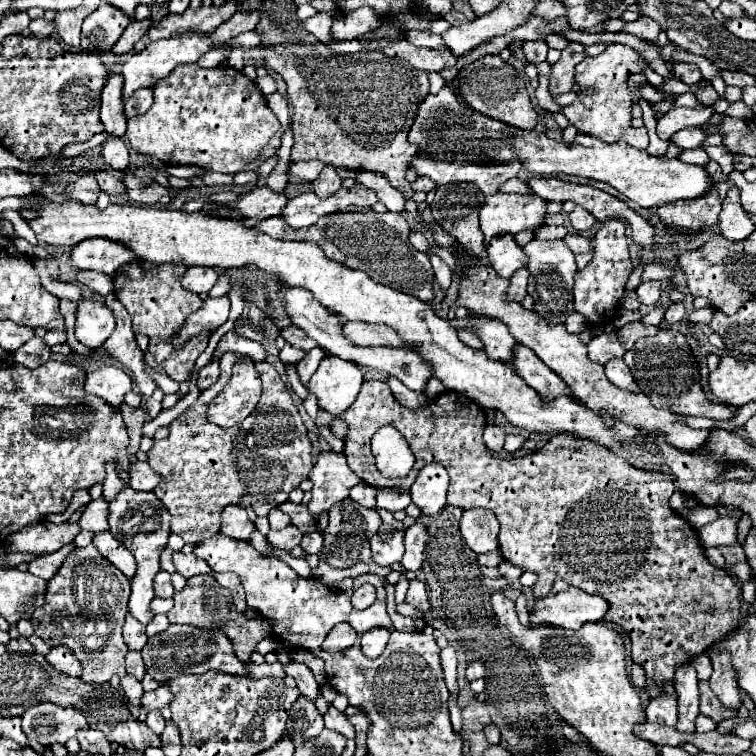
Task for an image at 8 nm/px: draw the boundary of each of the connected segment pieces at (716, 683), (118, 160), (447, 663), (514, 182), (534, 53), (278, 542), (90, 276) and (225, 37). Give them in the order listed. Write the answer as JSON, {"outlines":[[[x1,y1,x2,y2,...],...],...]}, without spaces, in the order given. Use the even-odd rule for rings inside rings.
{"outlines":[[[717,651,717,655,709,655,709,657,713,663,713,675,709,679,713,693,719,697,719,701,725,707,737,709,741,705,741,695,739,695,733,663,729,655,725,655,725,651]],[[111,137,103,143,103,151,101,151,105,163,111,167,111,169,117,169,117,171,123,171,127,165,129,165,129,151,123,143,123,139,117,139,117,137]],[[451,645,441,649,441,665,445,671,445,683,447,683,449,691,459,693,459,687,457,687,457,651]],[[511,177,509,181,505,181,505,183,499,187,499,191,501,191,501,193,521,193,521,195,531,195,529,185,523,183,523,181,519,181,517,177]],[[535,39,535,41,527,41,523,43,523,53,525,53,525,59,529,63,541,63,547,59,547,43,543,39]],[[289,525,281,531,269,531,269,535,267,535,271,545,275,545,277,549,285,549,285,551,291,551,295,545,299,545,301,537,303,537,303,533,295,525]],[[79,271,77,273,77,281,81,285,85,285,91,295,97,297,105,297,109,293,113,293,113,279,105,273,95,273,95,271]],[[237,11,233,15,233,19,229,19,227,23,223,23,221,27,215,29,215,33,211,33,209,37,215,41,215,43,225,43,225,41,231,41,233,37,237,37,239,33,245,33,245,31,253,31,259,23,259,11]]]}

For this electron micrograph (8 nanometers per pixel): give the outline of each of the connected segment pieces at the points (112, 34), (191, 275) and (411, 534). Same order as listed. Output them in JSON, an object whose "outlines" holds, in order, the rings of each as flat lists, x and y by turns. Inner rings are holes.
{"outlines":[[[103,1,83,23,81,47,89,53,107,53,117,43,127,25,129,17]],[[191,267,183,275,183,279,181,279,183,287,187,291,193,291,193,293,207,293,207,291,211,291,215,281,217,281,215,269,205,269,205,267]],[[415,523,409,529,405,529,405,555,401,559,401,565,407,571,421,569,425,543,427,543,427,529,421,523]]]}

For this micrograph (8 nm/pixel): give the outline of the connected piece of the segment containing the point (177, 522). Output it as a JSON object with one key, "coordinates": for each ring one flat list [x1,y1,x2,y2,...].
{"coordinates":[[225,353,219,381,201,391,199,399,169,425,169,437,155,441,153,449,147,453,149,465,163,477,153,493,173,517,171,533,181,535,183,541,191,545,219,533,221,511,227,505,253,507,259,517,267,517,273,507,287,501,289,493,307,479,313,467,311,441,301,415,293,405,291,391,277,369,267,361,257,363,257,371,263,379,263,395,257,411,231,429,207,421,207,403,211,403,229,381,237,357,237,353]]}

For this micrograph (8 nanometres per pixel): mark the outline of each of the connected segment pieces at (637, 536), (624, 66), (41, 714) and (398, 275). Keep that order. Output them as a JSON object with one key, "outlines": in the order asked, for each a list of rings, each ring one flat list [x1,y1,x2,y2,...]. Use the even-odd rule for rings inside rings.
{"outlines":[[[363,381,363,389,359,391,357,401,341,417,349,423,349,433,345,437,347,463,365,483,377,489,391,487,409,491,419,469,423,469,431,461,437,461,445,465,451,479,447,493,449,505,461,509,485,507,497,515,501,523,499,549,505,561,539,575,539,581,533,587,535,597,547,595,553,579,563,577,567,583,587,593,601,595,605,601,609,601,605,623,615,623,629,633,631,657,635,663,643,665,647,673,645,689,649,699,661,695,665,683,673,683,673,671,681,667,681,663,689,663,693,657,705,653,717,639,721,639,721,635,729,633,739,623,741,587,737,587,727,571,721,571,707,561,699,545,697,531,669,507,669,497,675,491,673,475,635,469,605,447,595,447,593,443,589,445,587,441,579,441,571,435,561,433,551,437,543,449,531,455,499,459,483,443,485,411,471,399,465,399,463,395,457,395,453,391,441,393,435,401,431,401,431,405,411,411,395,401,387,383],[389,423,401,431,415,455,415,467,405,479,389,479,381,475,371,455,369,443,373,433],[585,495,597,495,597,499,605,499,605,503,609,503,609,511,617,515,617,543,613,543,613,551,609,551,609,555,601,555,601,559,593,563,593,571,585,571,585,575,573,575,573,571,569,571,569,563,561,559,561,523,565,523,569,507,573,507,573,503,581,503]],[[611,43,607,49,597,57,585,57,577,65,577,85,581,85,581,93,575,103,563,109,563,115,569,119,571,125,577,127,579,133,593,135,605,143,625,141,629,145,637,145,639,149,647,149,649,133,645,127,633,129,631,127,631,105,637,103,639,93,637,89,645,83,645,69,647,61,627,45]],[[41,703,23,713,23,731,29,739,41,745,65,743,75,737,75,731,89,729,85,715,75,707,57,707,53,703]],[[373,209,359,211,359,213,331,213,323,215,315,225,305,229,291,229,283,223,283,217,269,217,257,225,263,233,271,235,273,239,285,241,313,241,317,243,323,253,337,261,345,263,345,267,353,267,365,271,377,283,385,283,405,295,413,295,425,303,431,303,433,293,433,267,429,263,429,255,417,251,409,243,409,223,399,213,375,213]]]}

